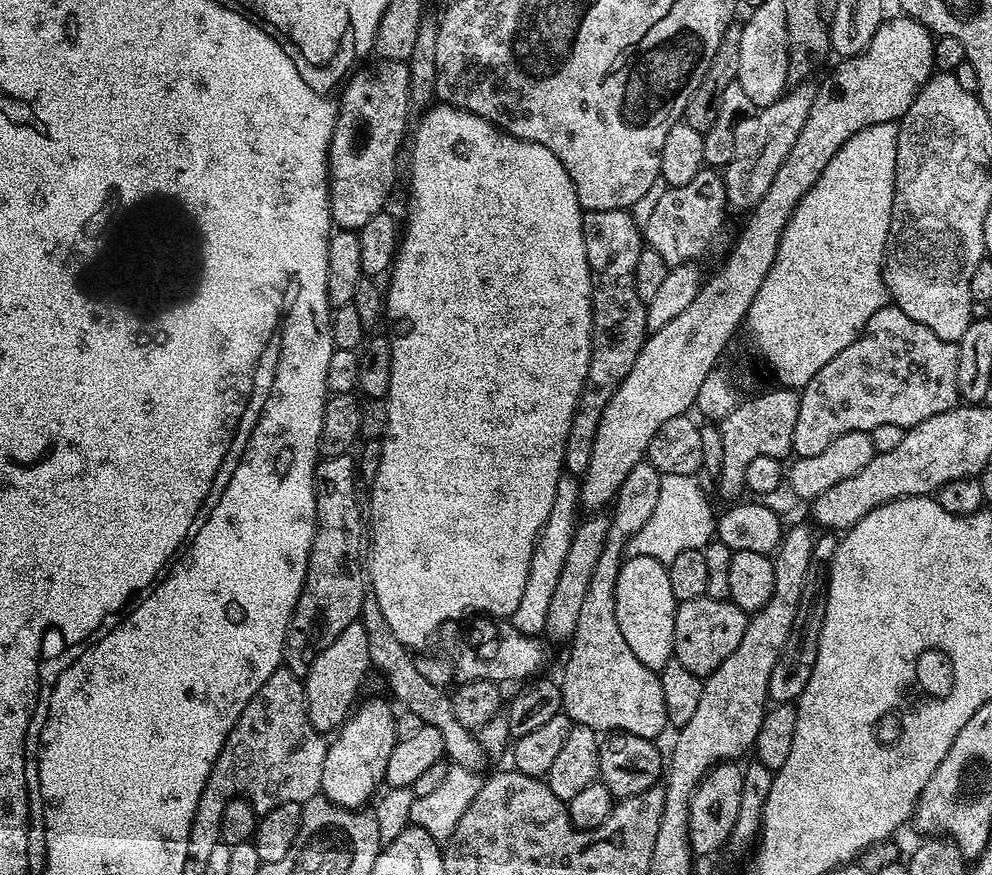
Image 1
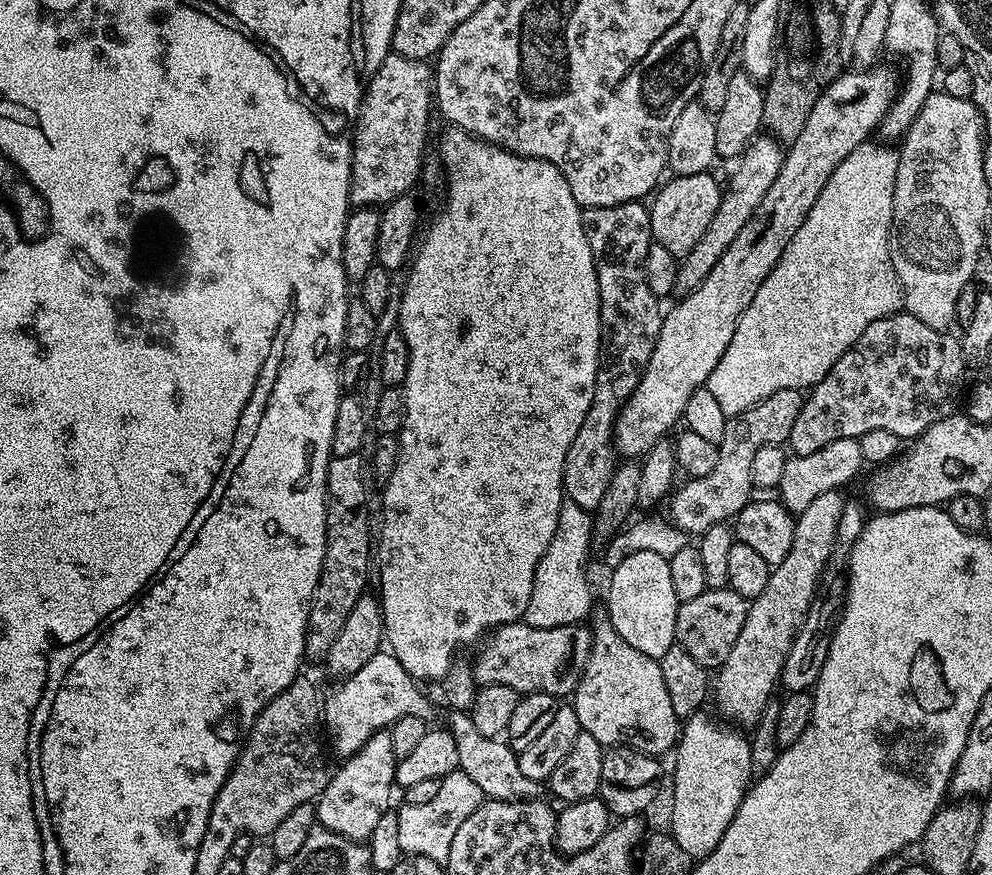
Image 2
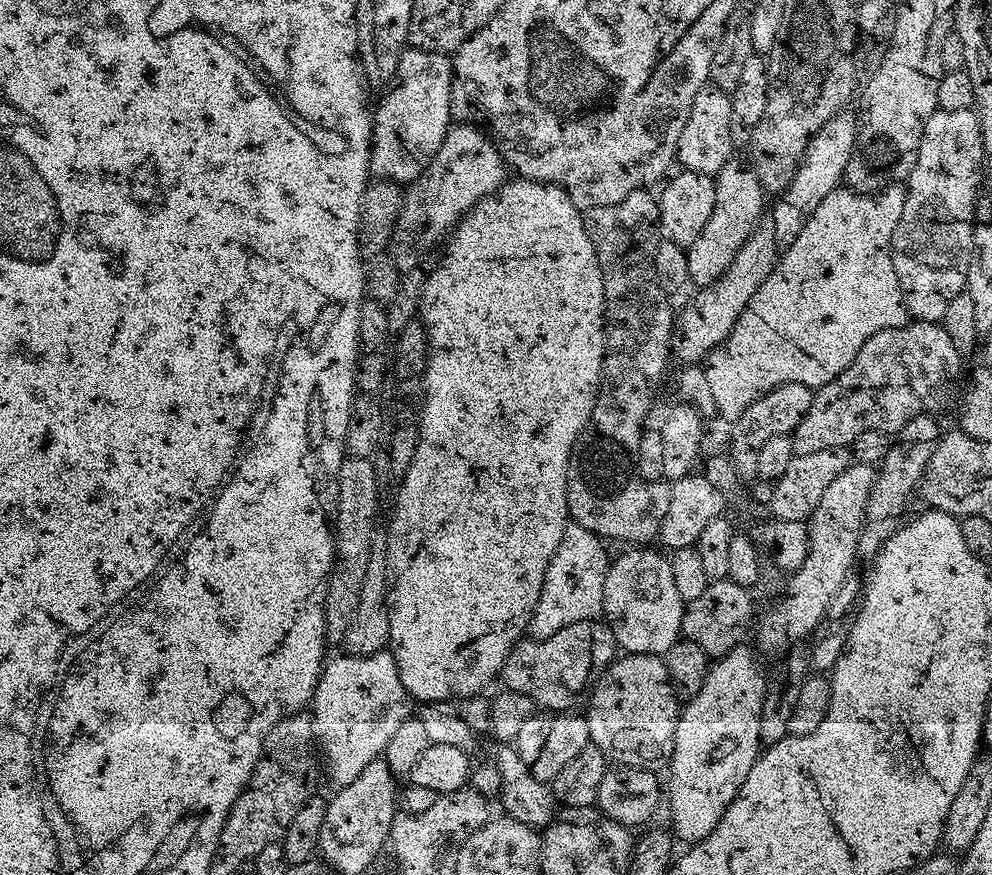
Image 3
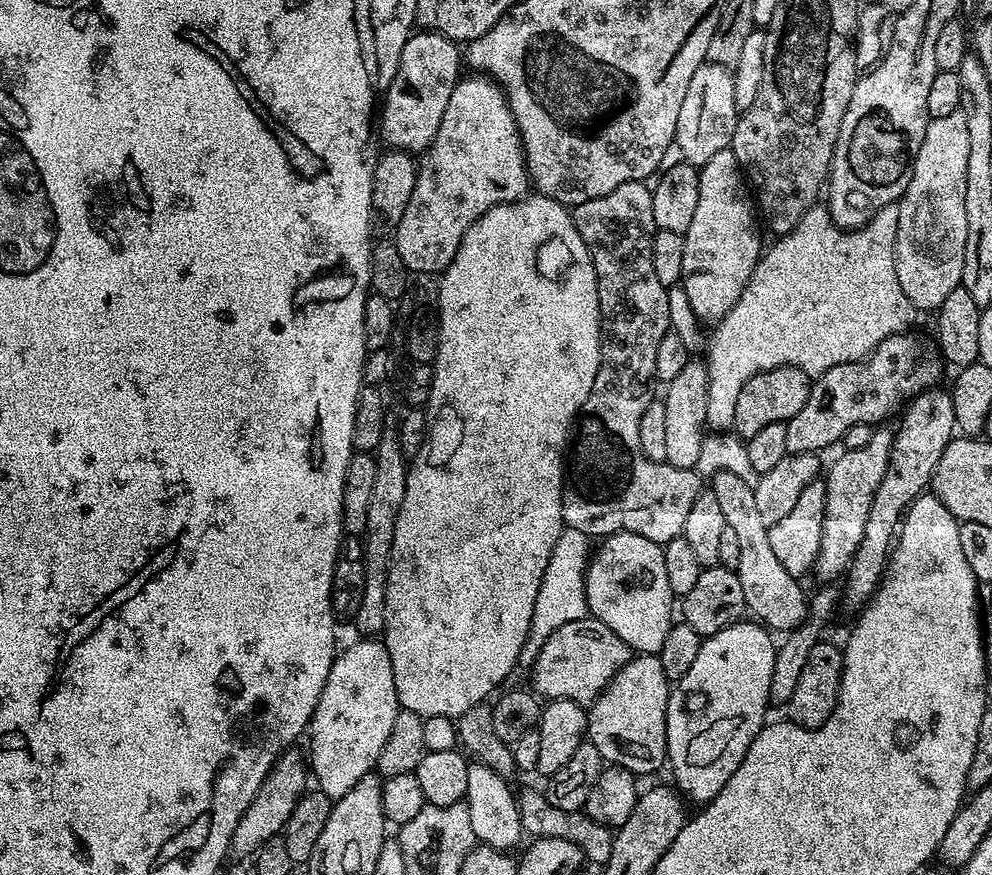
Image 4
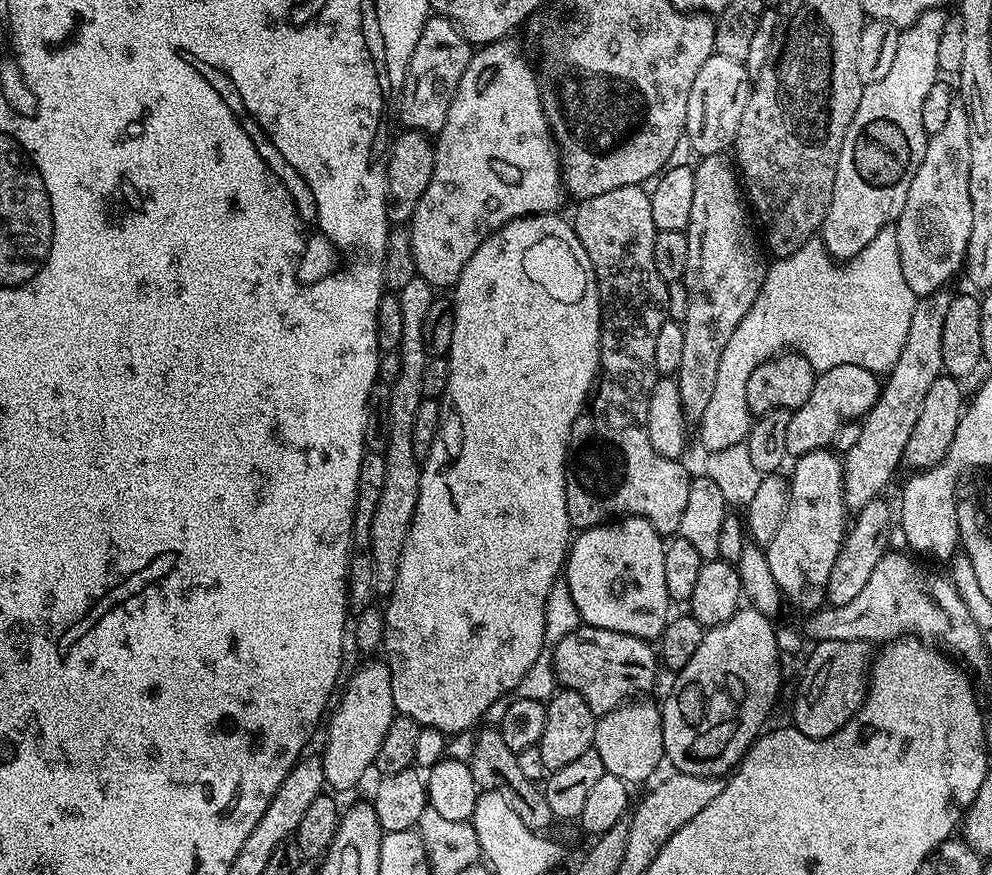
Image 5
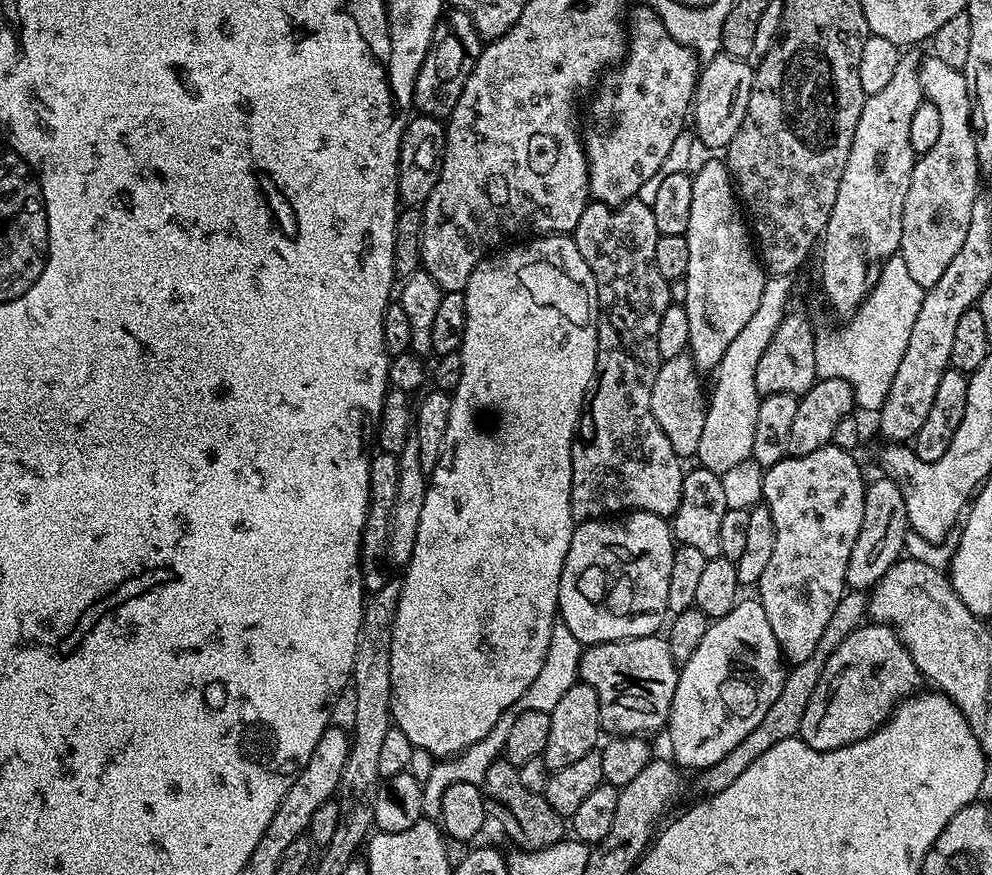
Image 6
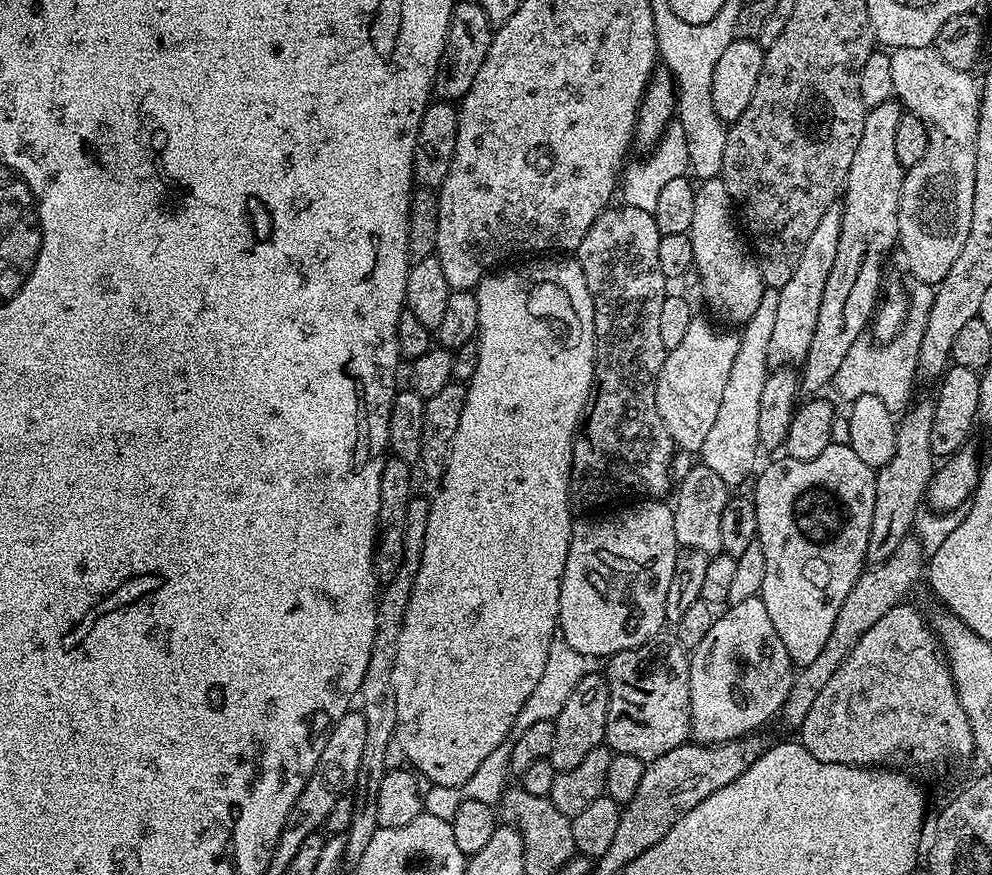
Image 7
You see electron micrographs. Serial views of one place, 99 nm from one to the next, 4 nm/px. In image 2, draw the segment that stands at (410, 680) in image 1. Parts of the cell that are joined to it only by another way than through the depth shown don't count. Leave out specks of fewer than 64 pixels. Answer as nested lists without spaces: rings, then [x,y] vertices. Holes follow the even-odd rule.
[[[451,711],[449,717],[448,729],[455,739],[459,771],[469,776],[487,799],[527,800],[535,799],[539,795],[539,783],[522,774],[518,765],[518,754],[509,747],[507,741],[479,733],[468,712]]]

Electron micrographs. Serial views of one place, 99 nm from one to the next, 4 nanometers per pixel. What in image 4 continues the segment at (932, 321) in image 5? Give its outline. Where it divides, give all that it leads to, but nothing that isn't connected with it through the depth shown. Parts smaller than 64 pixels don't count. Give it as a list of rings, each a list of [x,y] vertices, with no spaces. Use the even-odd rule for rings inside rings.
[[[880,426],[873,431],[870,442],[858,449],[841,451],[841,456],[832,464],[824,480],[826,490],[826,510],[822,518],[822,542],[818,550],[814,576],[820,582],[836,582],[847,573],[852,555],[866,534],[866,518],[870,518],[870,505],[874,494],[878,494],[878,482],[886,475],[886,466],[890,462],[890,450],[894,435],[891,427]]]

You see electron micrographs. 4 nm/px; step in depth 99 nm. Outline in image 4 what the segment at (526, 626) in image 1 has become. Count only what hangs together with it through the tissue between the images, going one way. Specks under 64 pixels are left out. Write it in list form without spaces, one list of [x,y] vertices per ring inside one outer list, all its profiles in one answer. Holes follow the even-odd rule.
[[[565,527],[561,532],[550,554],[550,562],[546,566],[546,574],[542,578],[542,586],[534,602],[534,618],[530,622],[528,637],[522,646],[522,660],[525,665],[531,666],[538,658],[542,646],[546,646],[546,638],[550,638],[550,634],[554,634],[558,626],[566,626],[566,622],[578,622],[589,615],[584,585],[584,575],[590,559],[588,544],[590,537],[582,534],[582,530]]]

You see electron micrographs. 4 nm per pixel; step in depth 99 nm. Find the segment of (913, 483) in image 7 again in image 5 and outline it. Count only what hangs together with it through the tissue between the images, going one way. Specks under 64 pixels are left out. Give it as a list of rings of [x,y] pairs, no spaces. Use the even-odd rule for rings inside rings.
[[[882,498],[871,500],[855,513],[856,518],[854,516],[849,525],[844,542],[834,560],[833,569],[830,570],[825,596],[825,601],[830,606],[844,606],[859,595],[859,591],[866,586],[871,571],[889,551],[890,532],[892,528],[894,530],[894,512],[893,509],[891,512],[883,500]]]

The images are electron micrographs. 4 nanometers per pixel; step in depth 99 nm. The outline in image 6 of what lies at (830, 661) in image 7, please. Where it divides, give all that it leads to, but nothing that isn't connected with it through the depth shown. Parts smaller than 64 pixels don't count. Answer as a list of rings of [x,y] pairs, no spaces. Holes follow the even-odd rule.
[[[845,591],[838,606],[834,606],[834,614],[830,614],[830,622],[826,622],[826,630],[822,630],[822,638],[818,638],[818,646],[814,649],[814,654],[810,654],[810,658],[806,658],[806,662],[791,665],[787,669],[782,682],[782,690],[778,690],[778,698],[770,706],[770,710],[766,710],[766,714],[762,714],[762,722],[758,722],[758,726],[754,726],[754,730],[750,730],[750,734],[746,734],[746,738],[742,738],[742,742],[738,742],[738,746],[734,746],[734,750],[730,750],[730,754],[726,754],[726,758],[722,758],[722,762],[714,762],[714,766],[703,769],[697,775],[700,777],[697,778],[696,784],[704,791],[704,794],[713,796],[726,790],[726,786],[731,786],[749,768],[750,762],[762,758],[762,754],[766,754],[766,750],[770,750],[770,746],[778,746],[778,742],[786,742],[799,737],[802,714],[806,714],[810,694],[814,694],[814,686],[818,686],[818,678],[822,674],[830,654],[834,654],[838,642],[845,640],[854,629],[860,627],[865,621],[867,610],[868,596],[863,591]]]

